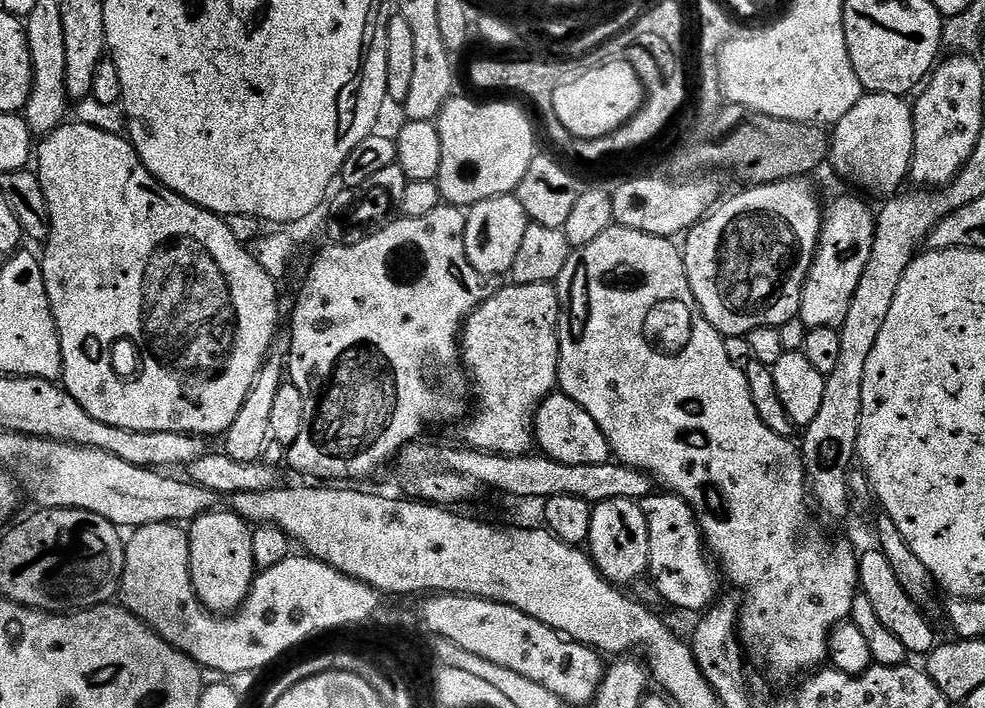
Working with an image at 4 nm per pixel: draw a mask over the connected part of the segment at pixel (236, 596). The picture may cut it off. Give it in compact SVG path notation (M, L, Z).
M213 510L196 517L191 521L188 533L188 572L192 576L192 588L196 591L196 599L213 614L232 614L239 609L252 588L254 575L258 565L252 553L253 529L241 520L235 512Z

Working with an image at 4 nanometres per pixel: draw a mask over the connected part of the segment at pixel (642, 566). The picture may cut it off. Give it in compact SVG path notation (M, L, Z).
M605 500L592 508L586 552L597 572L613 585L625 586L635 576L645 575L648 567L648 518L639 503L630 500Z

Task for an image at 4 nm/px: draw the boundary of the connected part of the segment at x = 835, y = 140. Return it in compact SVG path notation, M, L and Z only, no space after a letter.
M865 93L861 95L861 98L858 103L855 104L849 110L842 119L836 125L833 125L832 132L834 132L833 136L830 136L829 143L829 155L828 160L835 170L835 172L842 178L848 180L850 183L858 186L860 189L870 192L872 194L884 194L883 196L892 196L895 195L899 188L898 186L901 184L902 180L906 180L909 172L911 171L911 162L912 162L912 154L913 154L913 126L912 126L912 109L909 103L906 103L905 99L901 96L896 95L882 95L878 93Z

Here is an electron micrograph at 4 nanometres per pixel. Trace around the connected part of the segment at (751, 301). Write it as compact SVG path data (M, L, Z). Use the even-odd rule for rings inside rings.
M797 178L795 180L783 180L780 184L757 184L755 186L745 187L745 192L740 192L737 196L732 196L728 201L725 199L711 213L710 218L705 219L699 224L695 224L687 233L688 241L682 244L682 264L686 269L687 279L692 279L692 296L691 299L696 299L695 307L700 307L699 315L707 320L712 325L713 329L721 337L727 338L730 336L747 337L748 333L758 330L759 328L778 328L780 329L784 323L790 322L798 316L801 304L801 294L804 288L804 283L808 277L808 271L813 262L813 255L819 243L820 232L823 224L822 206L818 204L814 198L814 194L810 191L808 182L805 179Z

